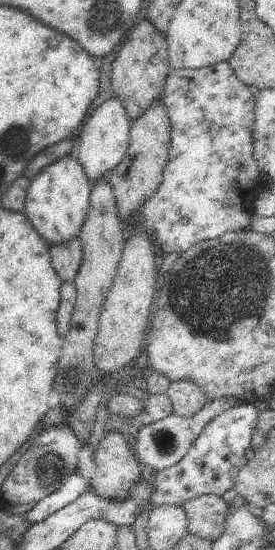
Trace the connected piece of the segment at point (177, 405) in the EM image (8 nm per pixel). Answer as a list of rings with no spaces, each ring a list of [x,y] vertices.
[[[187,380],[170,382],[166,394],[171,400],[172,413],[184,418],[195,415],[208,402],[201,388],[195,382]]]

